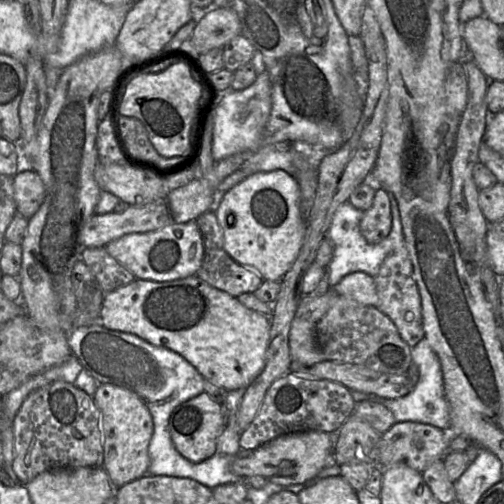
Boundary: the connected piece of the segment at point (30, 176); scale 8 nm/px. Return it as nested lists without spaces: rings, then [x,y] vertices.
[[[33,170],[18,171],[13,176],[14,200],[18,214],[33,216],[45,198],[45,186]]]

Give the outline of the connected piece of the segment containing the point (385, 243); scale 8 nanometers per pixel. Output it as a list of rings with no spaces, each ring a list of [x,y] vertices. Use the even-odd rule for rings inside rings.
[[[389,193],[392,226],[389,235],[381,242],[371,244],[366,241],[360,232],[360,221],[364,212],[353,207],[348,201],[342,203],[335,211],[328,228],[328,237],[334,244],[333,258],[328,265],[328,284],[334,287],[344,276],[353,272],[364,272],[375,277],[387,256],[404,242],[401,218],[395,196]]]

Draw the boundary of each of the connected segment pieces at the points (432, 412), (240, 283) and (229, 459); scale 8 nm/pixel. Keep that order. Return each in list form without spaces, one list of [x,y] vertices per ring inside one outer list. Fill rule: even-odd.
[[[423,338],[411,349],[411,359],[412,363],[414,363],[418,368],[419,379],[408,395],[397,399],[385,399],[375,394],[350,391],[355,403],[365,400],[378,402],[386,406],[393,413],[396,422],[418,422],[438,427],[444,431],[449,431],[449,405],[444,395],[441,364],[437,355],[430,347],[427,339]]]
[[[207,211],[199,216],[195,223],[203,239],[204,256],[197,276],[210,286],[234,297],[243,293],[253,293],[264,281],[257,272],[235,262],[223,248],[223,235],[214,211]]]
[[[100,322],[74,327],[68,334],[68,344],[72,354],[99,384],[110,383],[126,388],[145,402],[153,420],[153,434],[148,448],[149,475],[190,478],[210,489],[229,483],[245,483],[256,489],[265,487],[268,481],[262,476],[240,477],[231,471],[236,456],[217,452],[202,462],[193,463],[174,447],[169,430],[171,413],[180,404],[204,392],[203,376],[180,354],[154,346],[134,334],[109,330]]]

